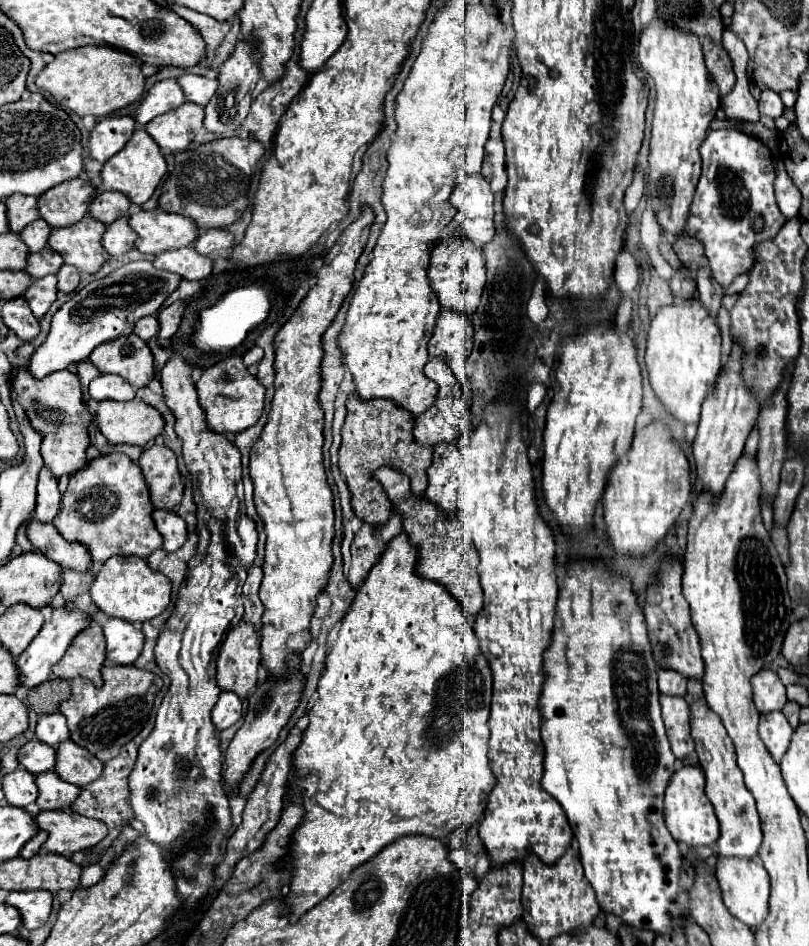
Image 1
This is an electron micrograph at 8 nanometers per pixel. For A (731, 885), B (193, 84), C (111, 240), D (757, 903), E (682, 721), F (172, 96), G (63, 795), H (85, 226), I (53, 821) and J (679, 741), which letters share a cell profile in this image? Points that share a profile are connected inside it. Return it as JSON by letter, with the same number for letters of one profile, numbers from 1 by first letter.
{"A":1,"B":2,"C":3,"D":1,"E":4,"F":5,"G":6,"H":7,"I":8,"J":4}

